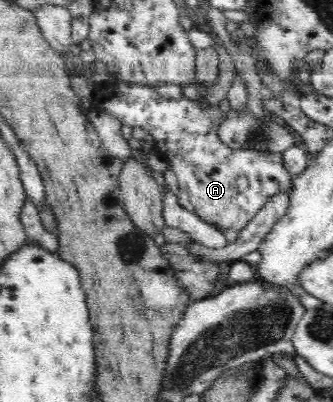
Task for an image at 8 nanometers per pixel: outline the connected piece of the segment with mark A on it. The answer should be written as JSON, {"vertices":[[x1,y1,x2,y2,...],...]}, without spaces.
{"vertices":[[111,81,98,86,92,97,92,107,108,115,115,115,122,125,142,127,154,135,156,151,172,165,178,182,177,199,180,205,192,214,198,215,207,225,215,229,227,228,231,233,238,233,268,203,273,195,288,192,291,189,292,176,284,167,281,153,268,153,258,150,230,149,221,142,218,135,220,111,218,106,205,105,199,101,162,98,153,86,129,84]]}

